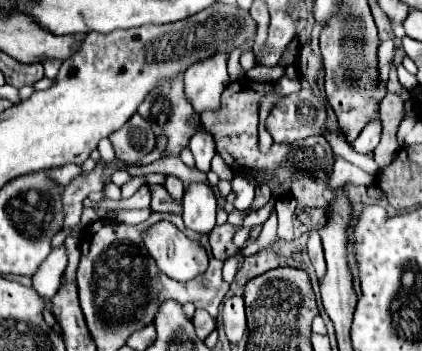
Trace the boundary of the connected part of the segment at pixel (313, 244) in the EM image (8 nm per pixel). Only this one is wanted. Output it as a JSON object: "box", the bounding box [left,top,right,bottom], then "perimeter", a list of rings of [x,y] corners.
{"box":[307,231,325,279],"perimeter":[[[317,231],[309,233],[309,241],[307,241],[307,251],[309,251],[309,259],[317,271],[317,277],[321,279],[325,273],[325,259],[323,259],[323,247],[321,247],[321,237]]]}

